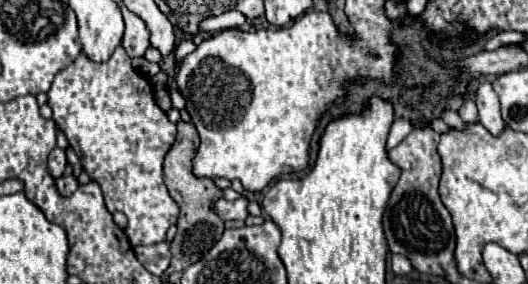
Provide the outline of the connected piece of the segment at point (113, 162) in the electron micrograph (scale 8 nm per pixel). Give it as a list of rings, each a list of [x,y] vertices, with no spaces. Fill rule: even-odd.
[[[119,45],[119,47],[115,49],[113,57],[111,57],[109,61],[105,61],[105,63],[93,63],[93,61],[89,61],[89,59],[81,53],[81,55],[79,55],[79,57],[77,57],[71,65],[69,65],[69,67],[61,69],[61,71],[55,75],[53,85],[51,85],[49,93],[47,93],[47,97],[49,97],[49,107],[53,109],[53,121],[55,121],[55,123],[57,123],[57,127],[59,127],[59,129],[67,135],[69,145],[75,149],[75,153],[77,153],[77,149],[79,149],[79,159],[81,159],[81,165],[83,165],[83,169],[87,171],[87,175],[89,175],[93,181],[97,181],[97,183],[101,185],[107,209],[109,209],[111,213],[121,211],[121,213],[125,213],[125,215],[127,215],[129,223],[127,223],[125,233],[127,233],[127,237],[129,237],[131,245],[135,247],[135,245],[151,245],[151,243],[163,241],[163,239],[165,239],[167,229],[169,229],[173,223],[177,223],[177,217],[179,217],[179,207],[177,207],[177,203],[171,199],[171,195],[167,193],[167,187],[165,187],[165,183],[163,183],[163,159],[165,159],[167,151],[173,147],[173,143],[175,143],[177,127],[175,127],[175,125],[167,119],[167,113],[165,113],[165,111],[161,111],[161,107],[155,103],[153,89],[151,89],[149,81],[147,81],[145,77],[141,77],[141,75],[139,75],[139,73],[131,67],[131,57],[125,53],[125,49]]]

